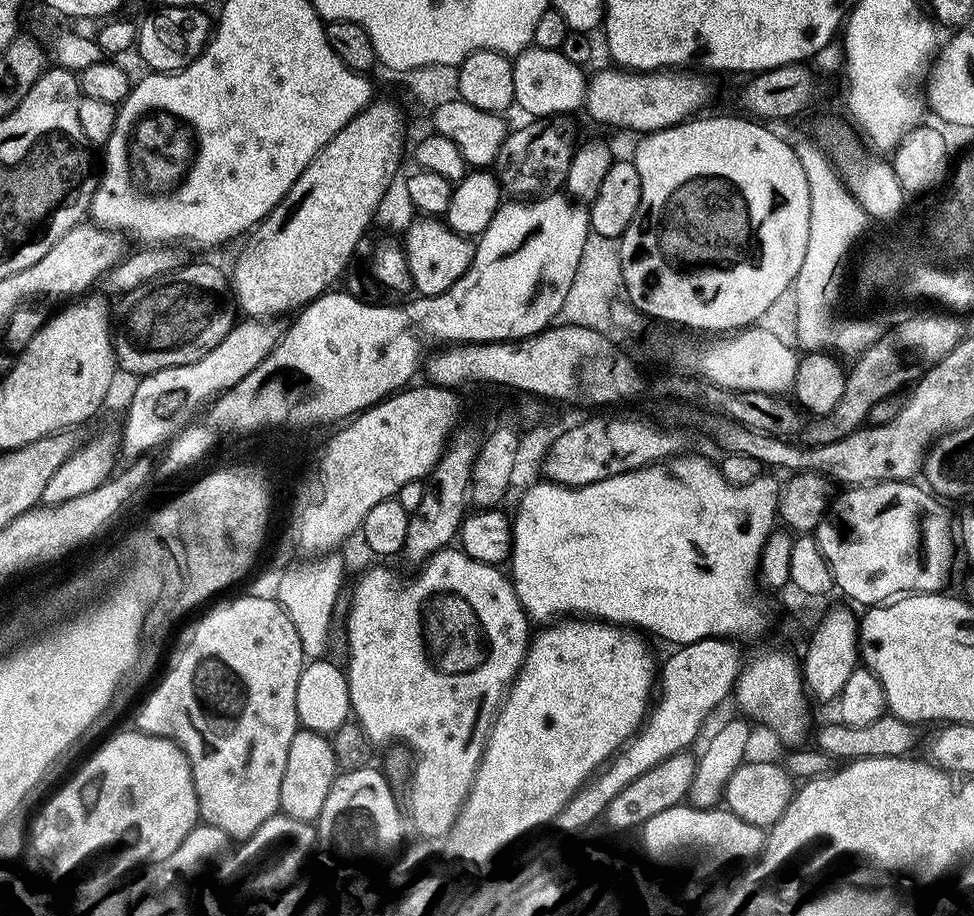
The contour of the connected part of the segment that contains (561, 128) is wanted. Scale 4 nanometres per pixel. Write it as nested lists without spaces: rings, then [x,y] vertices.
[[[571,115],[533,119],[525,128],[513,127],[496,155],[494,175],[501,189],[512,198],[539,198],[559,193],[565,187],[571,160],[576,154],[576,124]]]

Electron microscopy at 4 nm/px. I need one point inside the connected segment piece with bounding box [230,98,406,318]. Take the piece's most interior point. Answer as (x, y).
(304, 244)

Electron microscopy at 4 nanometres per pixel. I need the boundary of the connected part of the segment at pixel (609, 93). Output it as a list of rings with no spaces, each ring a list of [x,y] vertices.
[[[616,66],[598,71],[587,79],[584,110],[602,123],[636,131],[636,134],[659,132],[683,124],[704,107],[712,92],[705,75],[692,70],[656,69],[637,72]]]

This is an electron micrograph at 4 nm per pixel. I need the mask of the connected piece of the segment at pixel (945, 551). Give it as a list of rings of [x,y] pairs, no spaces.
[[[886,480],[849,487],[844,490],[848,492],[841,496],[839,493],[833,499],[824,519],[814,529],[816,544],[832,571],[833,585],[841,588],[853,600],[853,605],[879,606],[905,594],[947,589],[956,552],[958,556],[958,540],[953,525],[951,528],[940,512],[924,512],[920,516],[924,496],[920,492],[912,492],[911,486],[907,480]]]

